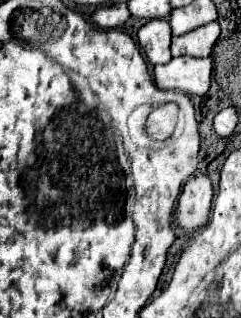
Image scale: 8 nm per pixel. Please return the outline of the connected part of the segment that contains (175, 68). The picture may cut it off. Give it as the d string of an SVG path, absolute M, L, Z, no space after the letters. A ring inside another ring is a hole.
M175 57L165 65L155 65L155 85L159 89L179 89L187 95L205 95L211 85L213 61L195 57Z

